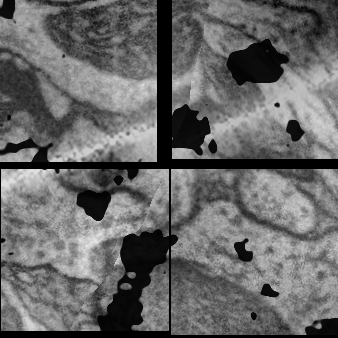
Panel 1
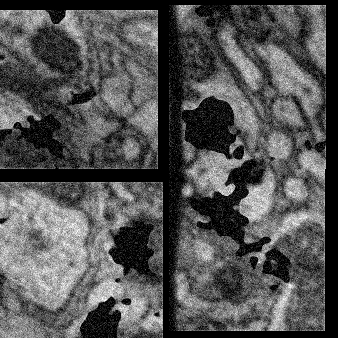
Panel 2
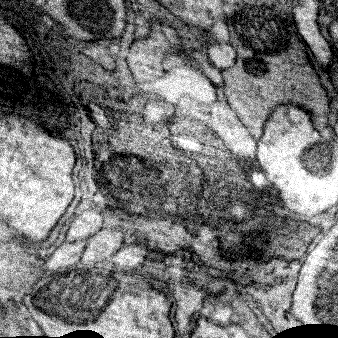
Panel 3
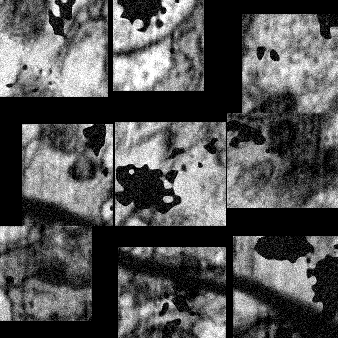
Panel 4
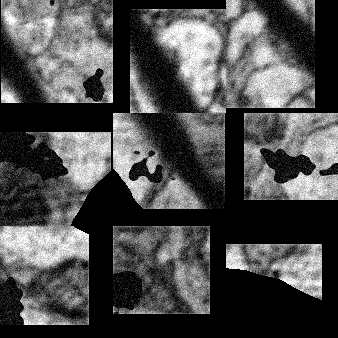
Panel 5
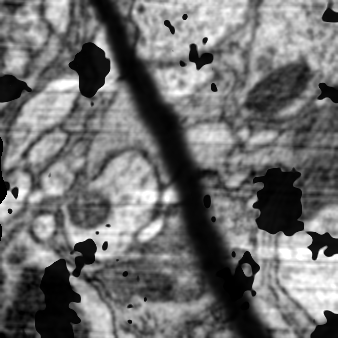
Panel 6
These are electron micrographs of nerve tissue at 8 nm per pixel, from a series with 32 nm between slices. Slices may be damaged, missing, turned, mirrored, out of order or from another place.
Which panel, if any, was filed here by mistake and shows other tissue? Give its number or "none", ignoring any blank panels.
1

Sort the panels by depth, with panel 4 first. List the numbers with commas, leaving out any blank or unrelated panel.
4, 6, 5, 3, 2

